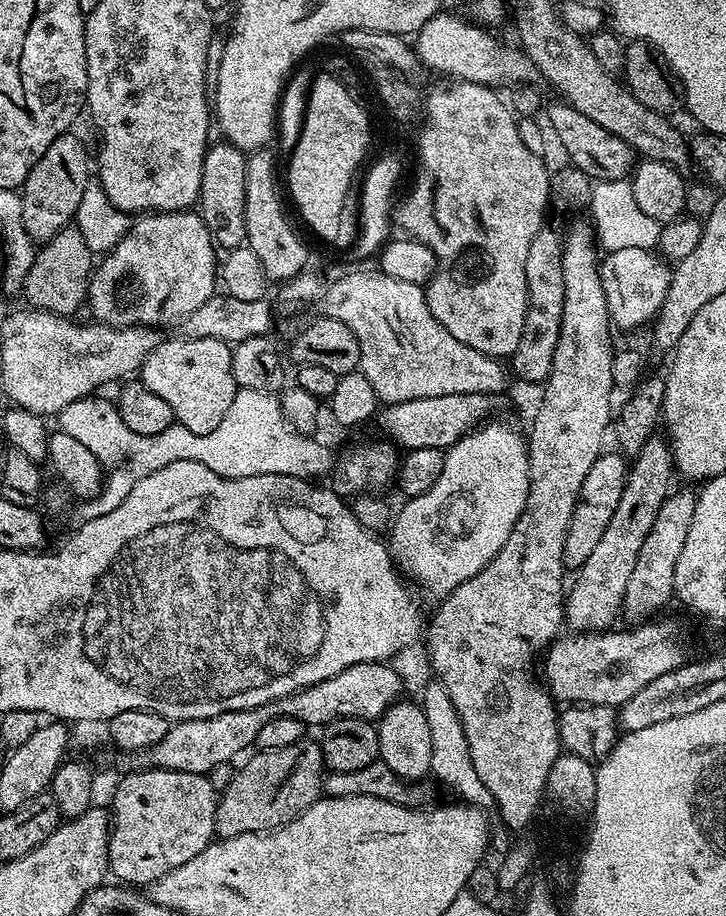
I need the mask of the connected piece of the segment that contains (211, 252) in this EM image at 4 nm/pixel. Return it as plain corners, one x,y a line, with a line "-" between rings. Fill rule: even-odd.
185,210
182,212
157,212
155,214
144,214
131,221
128,233
126,233
118,243
113,246
112,251
103,257
104,260
95,265
92,269
91,277
88,281
88,294
86,297
87,311
92,311
93,321
108,324
111,328
154,328
159,329
160,324
172,324
175,320
187,321
188,316
202,306
210,297
218,292
218,248
212,243
210,230
202,222
199,211

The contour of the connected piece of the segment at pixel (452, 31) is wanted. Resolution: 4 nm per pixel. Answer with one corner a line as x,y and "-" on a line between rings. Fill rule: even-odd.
441,10
435,16
430,18
430,22
426,22
426,26
422,26
419,32
414,36
414,47
416,50
416,59
422,64
426,64
430,68
434,68
438,72
445,72
445,77
465,80
466,82
474,82
481,84
487,88
497,90
503,89
503,84
507,86
528,86
533,83
532,79
537,79
538,73
534,62
519,47
511,48
508,44
503,44
500,40
495,40
491,36
487,27
481,26
469,19
463,18
459,20
456,16
451,16
447,10

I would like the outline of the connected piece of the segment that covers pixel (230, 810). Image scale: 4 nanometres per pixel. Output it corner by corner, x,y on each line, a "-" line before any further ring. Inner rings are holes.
305,738
282,750
256,750
241,768
232,773
230,782
216,802
216,836
234,838
238,834
270,832
281,828
304,813
324,792
324,755
315,739

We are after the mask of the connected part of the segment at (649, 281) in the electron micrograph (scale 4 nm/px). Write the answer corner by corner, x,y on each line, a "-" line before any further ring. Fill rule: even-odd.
627,247
609,252
603,257
600,265
600,277
602,278
602,290
606,290
606,298
608,299
609,321
615,327
617,324
620,328
636,328
639,324
646,323
645,325
647,325
659,312
662,302
666,298
666,290
670,288
672,268
669,261
661,258
655,251

